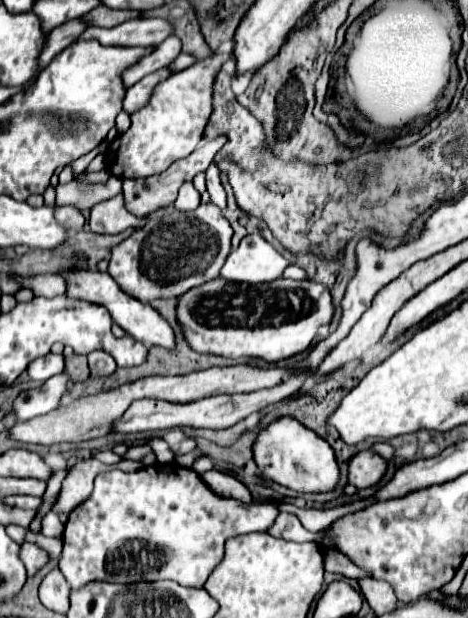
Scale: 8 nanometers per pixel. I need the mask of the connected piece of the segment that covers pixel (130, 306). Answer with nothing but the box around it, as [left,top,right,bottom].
[67,271,175,349]

